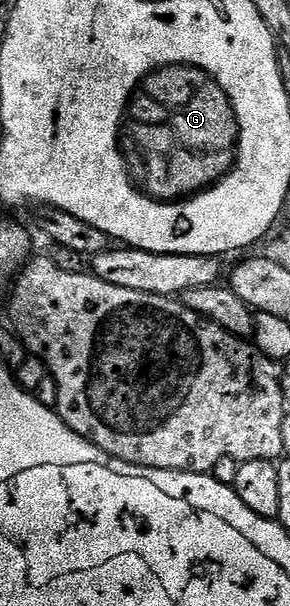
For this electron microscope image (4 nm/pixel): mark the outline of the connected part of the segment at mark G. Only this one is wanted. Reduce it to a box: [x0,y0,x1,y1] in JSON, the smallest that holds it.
[130,60,244,200]

